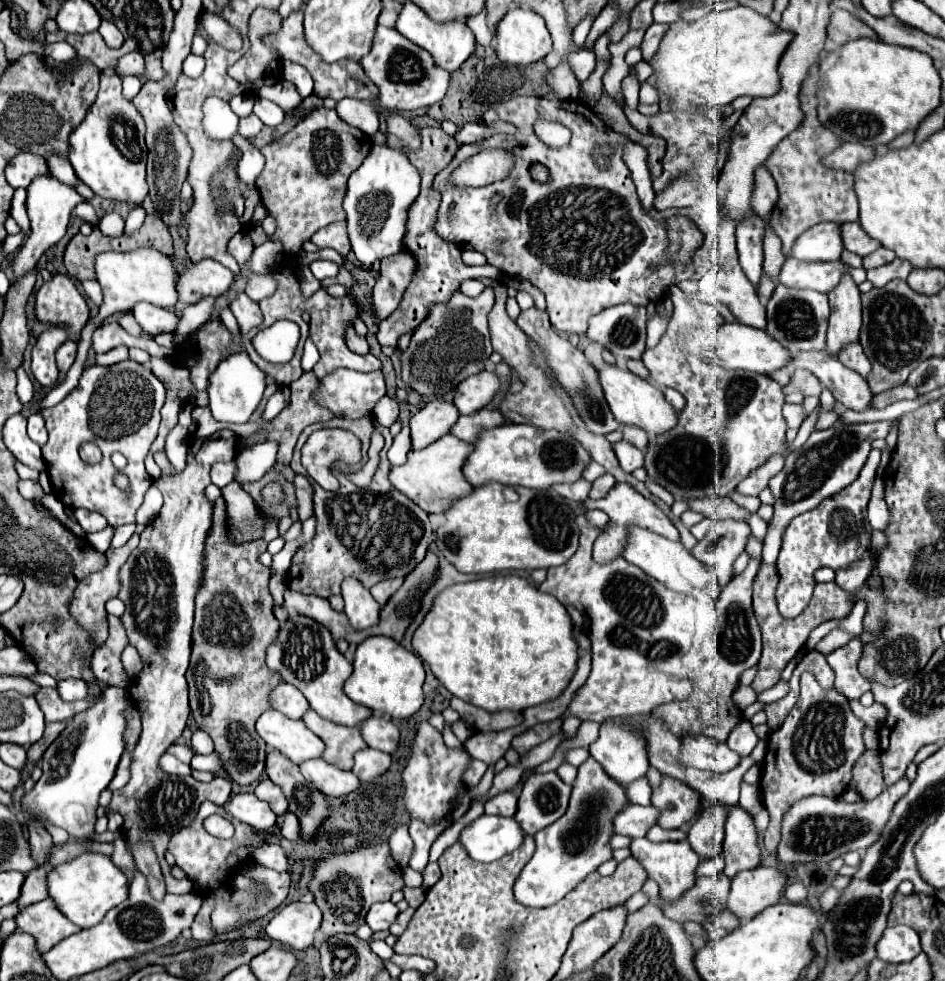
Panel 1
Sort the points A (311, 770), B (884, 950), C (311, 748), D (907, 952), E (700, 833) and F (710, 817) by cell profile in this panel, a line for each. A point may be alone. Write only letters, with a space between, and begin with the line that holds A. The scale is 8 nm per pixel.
A
B D
C
E F

